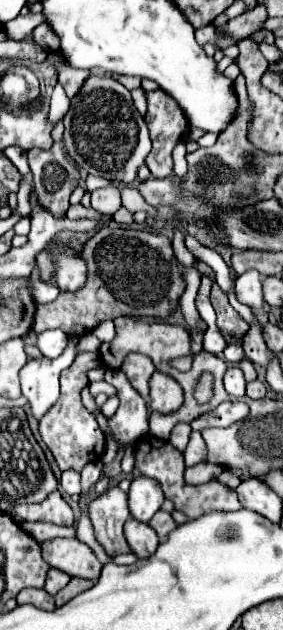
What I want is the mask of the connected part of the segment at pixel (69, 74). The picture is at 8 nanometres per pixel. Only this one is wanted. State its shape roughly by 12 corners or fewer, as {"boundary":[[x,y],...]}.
{"boundary":[[48,52],[56,64],[58,82],[74,98],[88,70],[68,66],[60,52]]}

